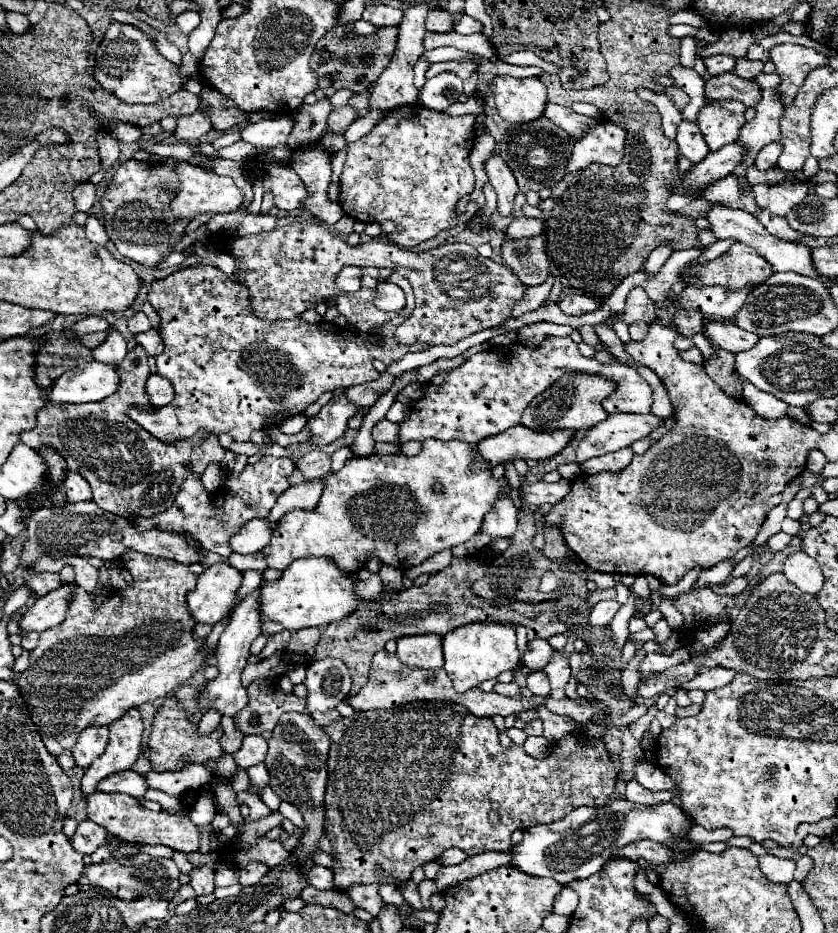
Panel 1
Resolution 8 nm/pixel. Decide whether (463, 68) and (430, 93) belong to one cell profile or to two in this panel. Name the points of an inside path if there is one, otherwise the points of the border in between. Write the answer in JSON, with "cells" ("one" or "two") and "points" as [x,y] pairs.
{"cells":"two","points":[[426,79],[434,78],[435,76],[442,74],[443,72],[450,72],[456,74],[459,78],[462,78],[462,80]]}

